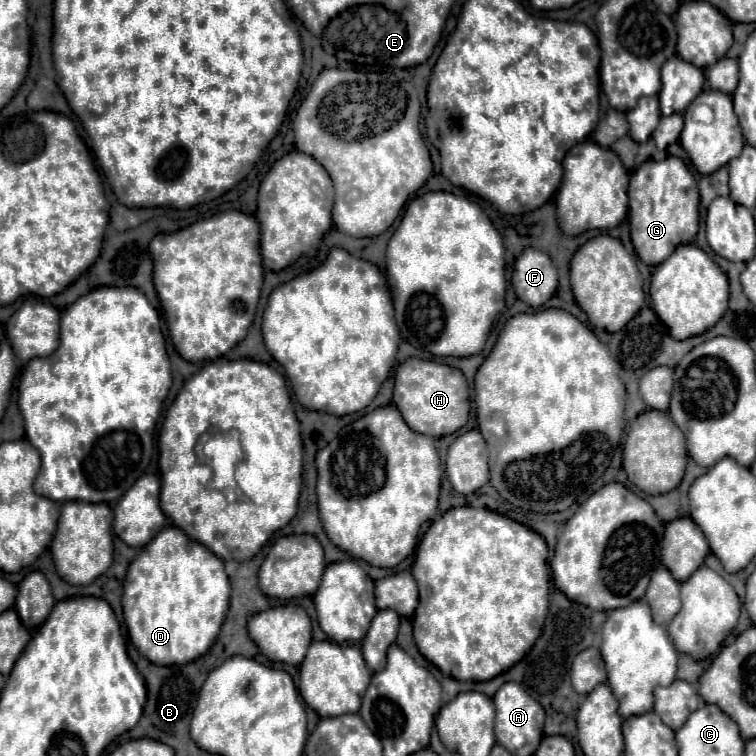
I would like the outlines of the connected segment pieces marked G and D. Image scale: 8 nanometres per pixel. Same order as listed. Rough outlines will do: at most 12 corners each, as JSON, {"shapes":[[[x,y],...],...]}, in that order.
{"shapes":[[[669,156],[631,174],[631,242],[655,266],[699,228],[699,190]],[[175,526],[129,564],[129,638],[161,666],[209,650],[223,562]]]}

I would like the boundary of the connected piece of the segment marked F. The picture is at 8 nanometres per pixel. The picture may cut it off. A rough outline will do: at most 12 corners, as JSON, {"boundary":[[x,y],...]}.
{"boundary":[[525,248],[511,284],[537,308],[557,288],[557,268],[545,252]]}

